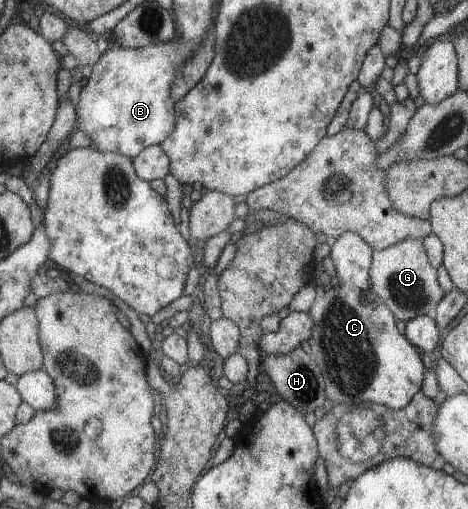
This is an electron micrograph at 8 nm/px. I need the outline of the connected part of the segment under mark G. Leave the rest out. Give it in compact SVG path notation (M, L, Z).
M404 238L383 250L372 251L372 264L368 270L370 291L373 291L397 321L407 322L421 315L431 315L445 293L436 281L436 269L428 263L423 241Z

